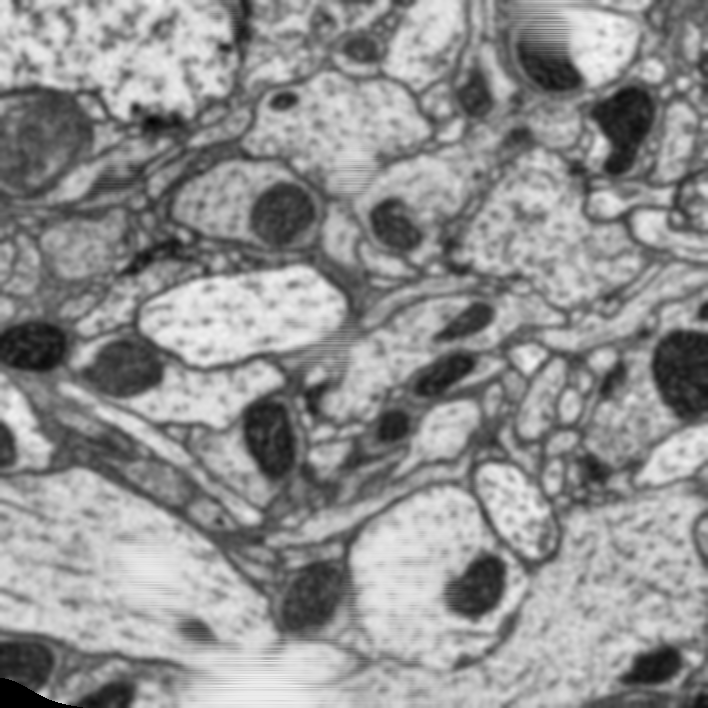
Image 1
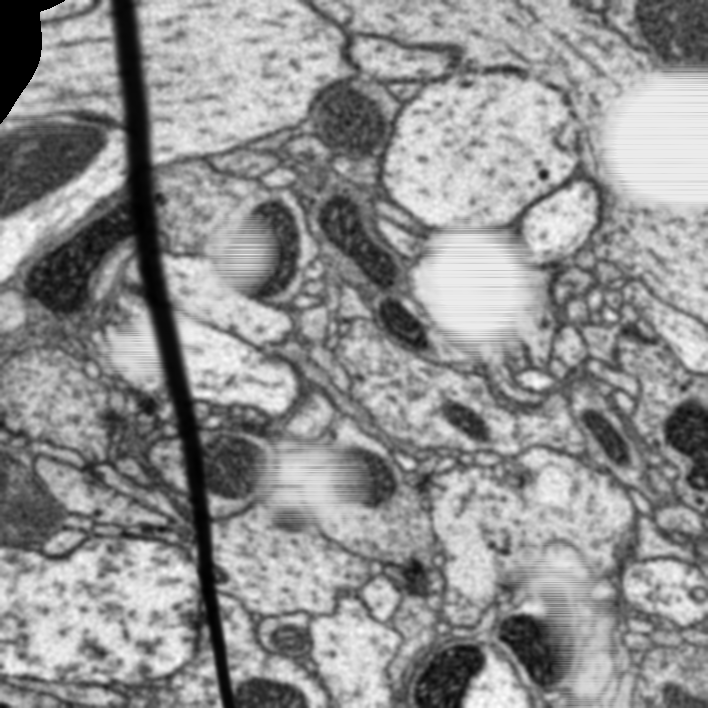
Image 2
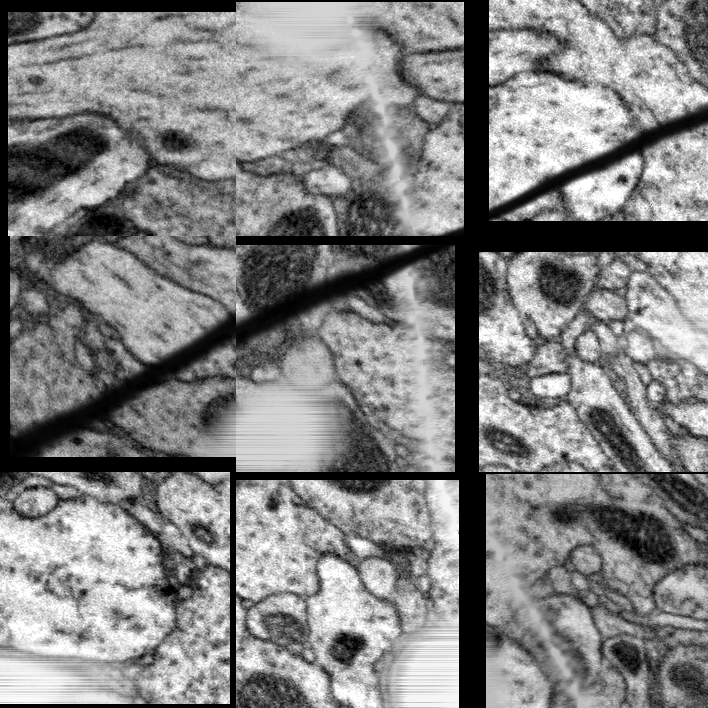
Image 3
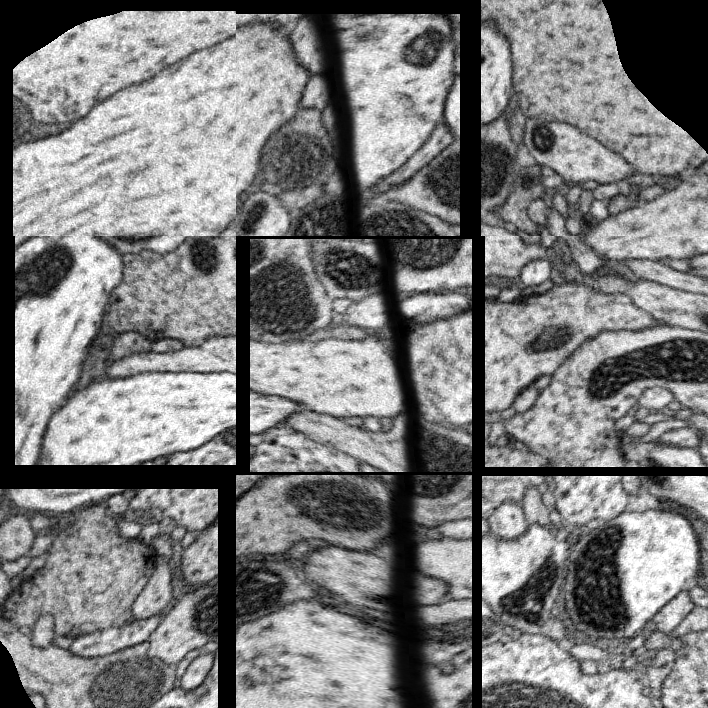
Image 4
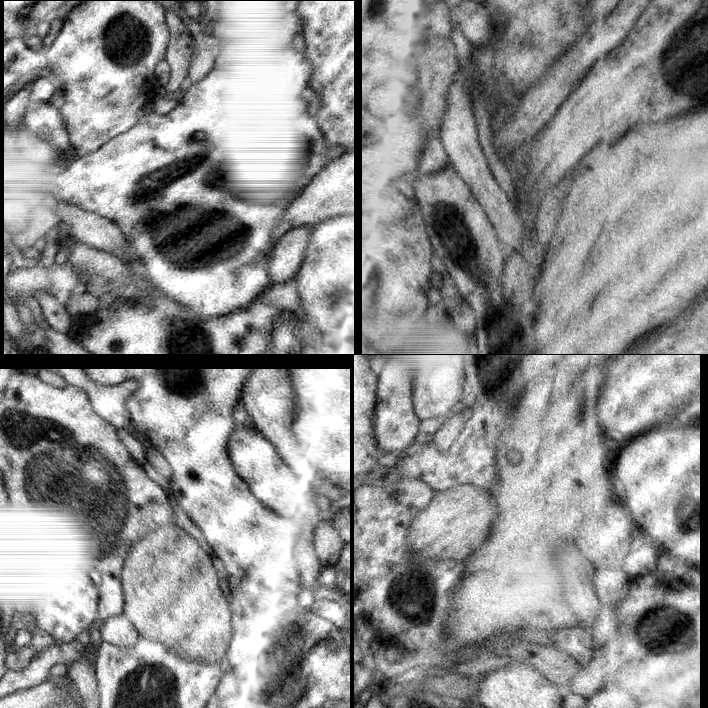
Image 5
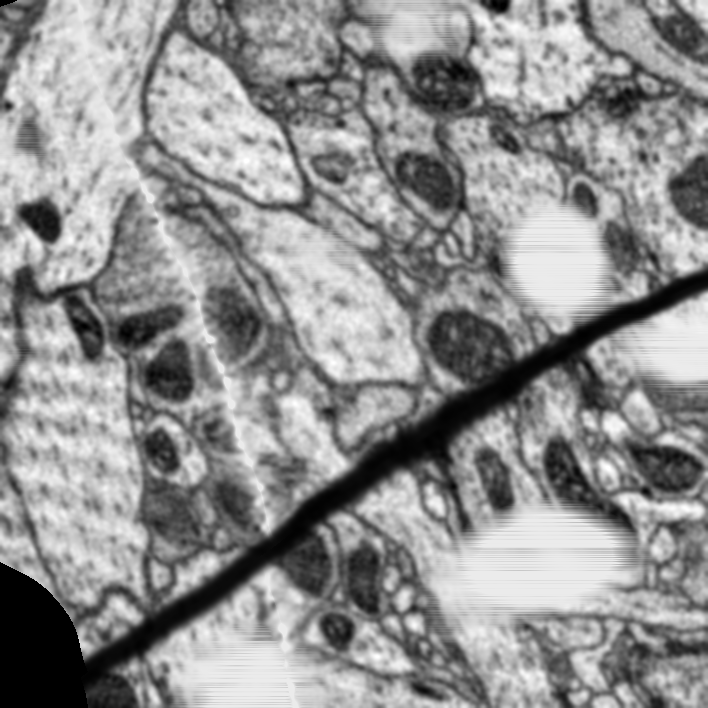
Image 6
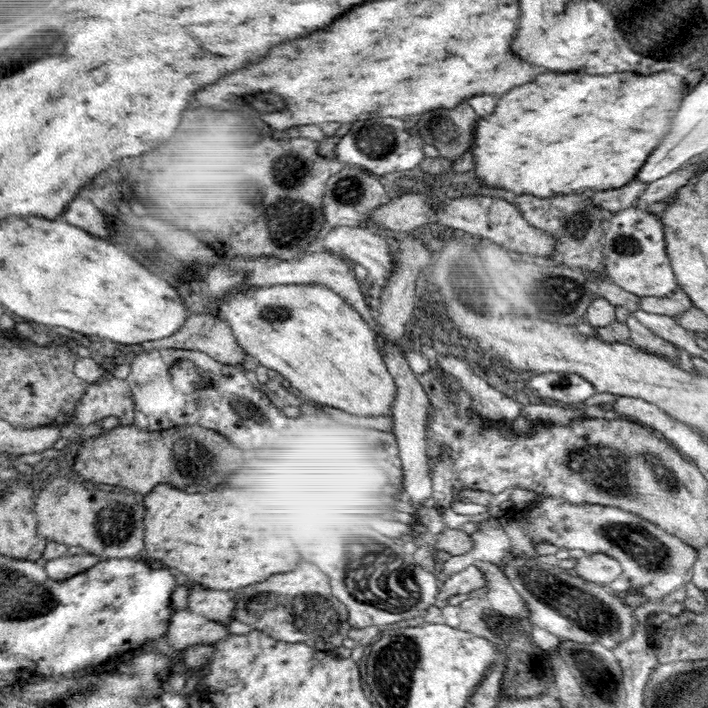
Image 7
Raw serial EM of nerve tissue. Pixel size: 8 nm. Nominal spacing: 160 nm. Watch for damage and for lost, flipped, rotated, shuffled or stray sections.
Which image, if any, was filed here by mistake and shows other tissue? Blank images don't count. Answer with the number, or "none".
5

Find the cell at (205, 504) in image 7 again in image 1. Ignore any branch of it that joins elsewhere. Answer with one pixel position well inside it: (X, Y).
(333, 128)

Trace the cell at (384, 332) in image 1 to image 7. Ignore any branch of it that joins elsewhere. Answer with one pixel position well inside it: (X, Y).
(617, 462)

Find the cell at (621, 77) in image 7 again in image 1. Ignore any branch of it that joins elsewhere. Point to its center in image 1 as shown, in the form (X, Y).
(428, 581)

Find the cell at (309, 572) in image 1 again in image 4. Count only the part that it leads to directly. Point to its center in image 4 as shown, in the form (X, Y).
(297, 140)

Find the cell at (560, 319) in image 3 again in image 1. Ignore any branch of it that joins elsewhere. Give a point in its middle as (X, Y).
(536, 412)

